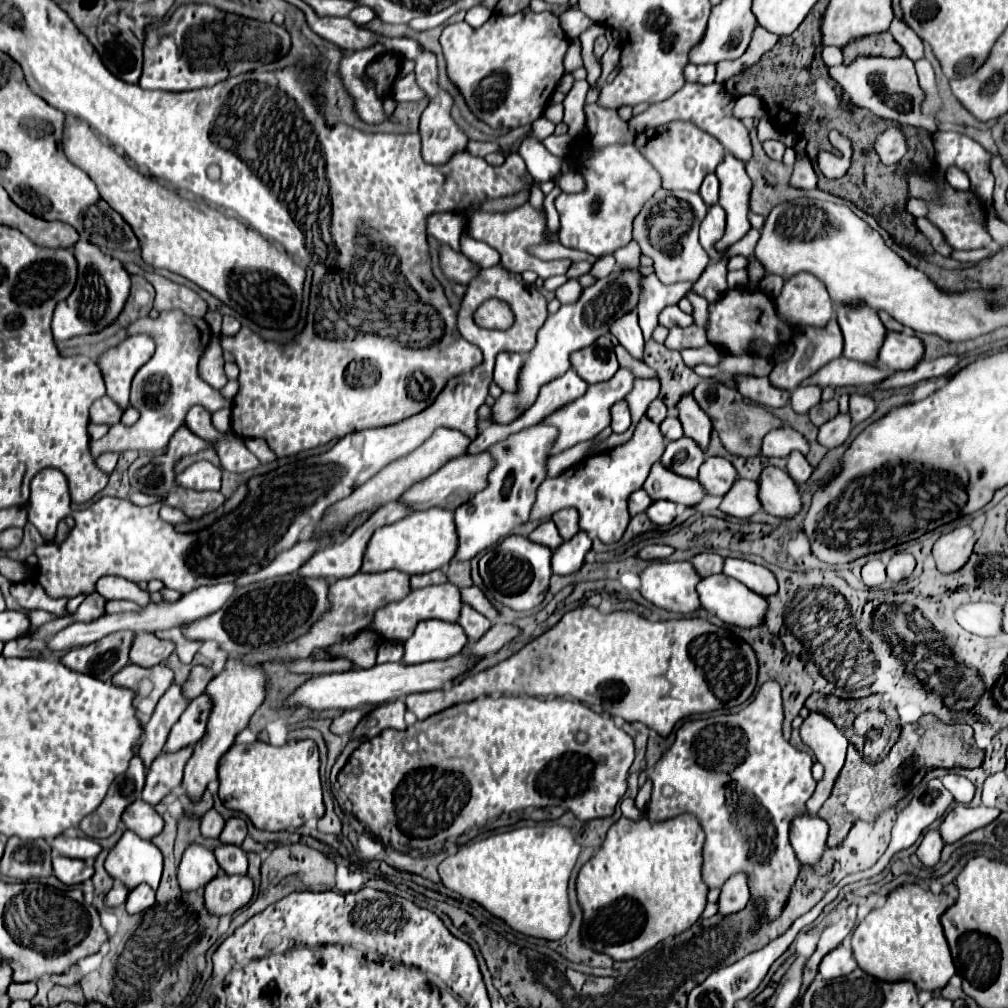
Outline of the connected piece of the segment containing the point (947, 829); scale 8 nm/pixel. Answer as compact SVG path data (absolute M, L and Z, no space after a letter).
M957 804L945 816L943 824L939 826L939 832L941 832L941 838L945 844L953 844L953 842L961 840L963 836L967 836L969 832L991 824L997 816L999 816L997 808L987 808L987 806L971 808L971 806Z

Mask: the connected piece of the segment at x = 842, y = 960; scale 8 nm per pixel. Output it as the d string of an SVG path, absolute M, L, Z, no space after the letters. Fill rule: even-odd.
M843 940L843 944L839 944L839 948L831 950L819 964L819 972L825 980L829 978L837 978L837 976L845 976L847 972L853 972L857 968L857 962L851 954L851 940Z

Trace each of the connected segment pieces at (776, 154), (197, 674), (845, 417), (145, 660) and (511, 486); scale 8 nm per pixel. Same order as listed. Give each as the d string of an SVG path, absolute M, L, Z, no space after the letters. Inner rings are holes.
M765 140L763 142L763 150L767 152L767 156L771 156L773 160L781 160L783 152L785 152L785 144L779 140Z
M193 666L187 680L183 682L183 696L185 698L195 698L199 694L205 692L207 684L211 682L213 678L213 668L207 668L207 666Z
M837 414L833 420L819 426L817 442L825 448L837 448L847 440L847 436L851 432L851 426L853 424L851 424L849 414Z
M137 634L131 644L129 660L137 666L151 668L161 664L173 650L175 646L169 640L159 640L155 634Z
M537 424L489 448L493 458L497 460L497 466L489 474L487 488L455 510L455 528L459 544L453 560L459 562L471 560L481 550L499 544L507 534L511 534L511 530L519 528L529 520L531 504L535 500L535 490L545 480L547 450L551 448L555 436L557 436L555 428Z

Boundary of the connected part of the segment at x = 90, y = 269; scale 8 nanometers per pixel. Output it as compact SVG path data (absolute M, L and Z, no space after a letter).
M79 240L73 246L73 254L75 254L75 260L79 266L77 282L75 282L73 292L65 300L61 300L55 308L53 324L51 324L55 340L67 340L71 336L103 330L119 316L119 312L123 310L125 300L129 296L131 280L119 260L111 258L109 254L103 254L95 244L91 244L87 240Z

